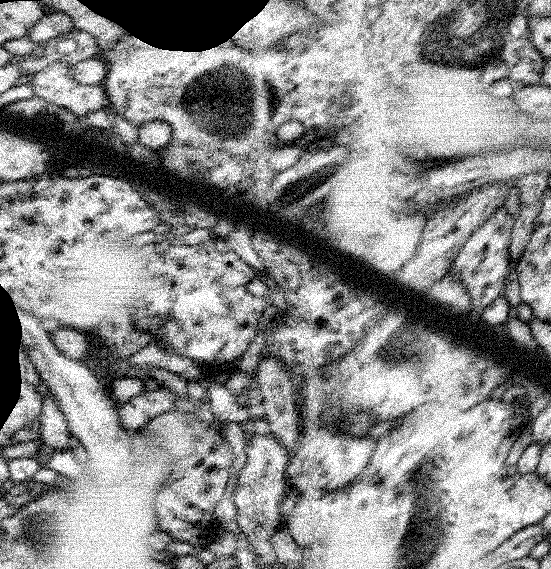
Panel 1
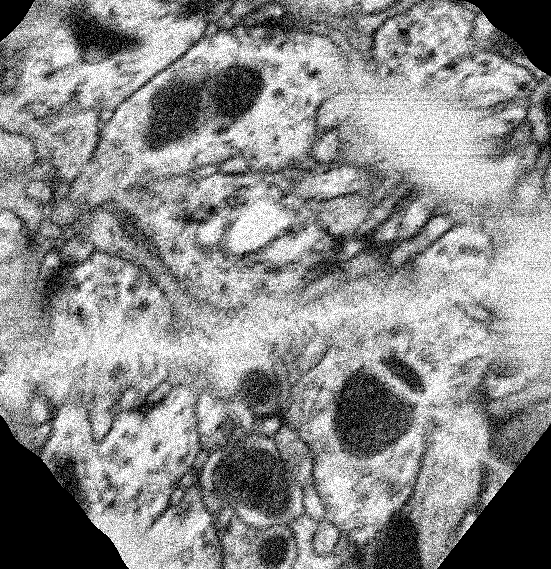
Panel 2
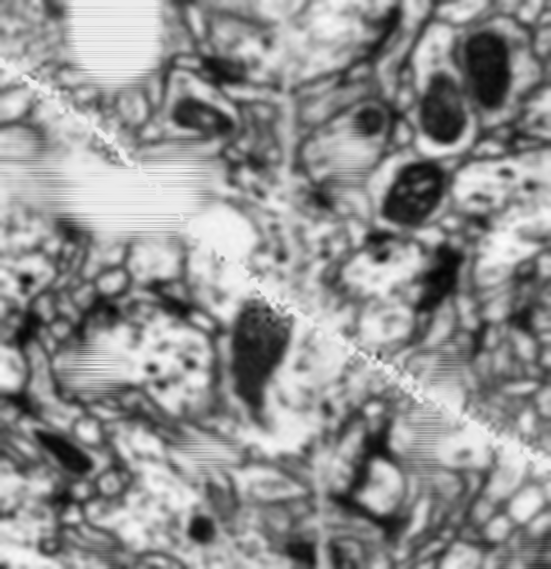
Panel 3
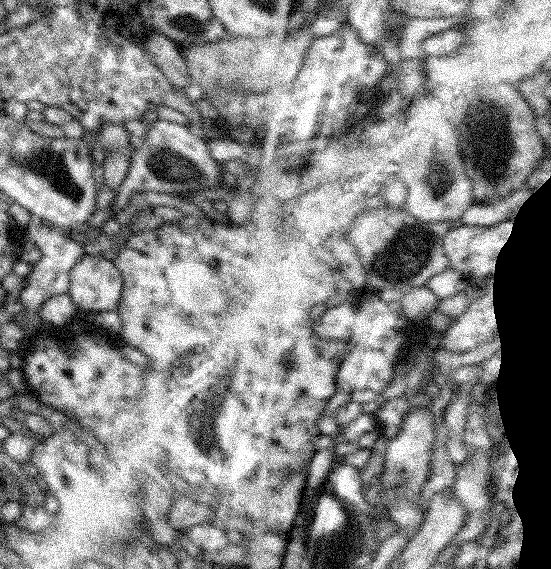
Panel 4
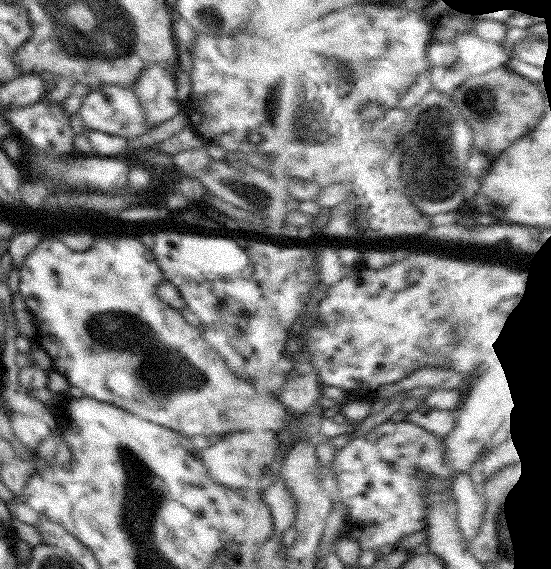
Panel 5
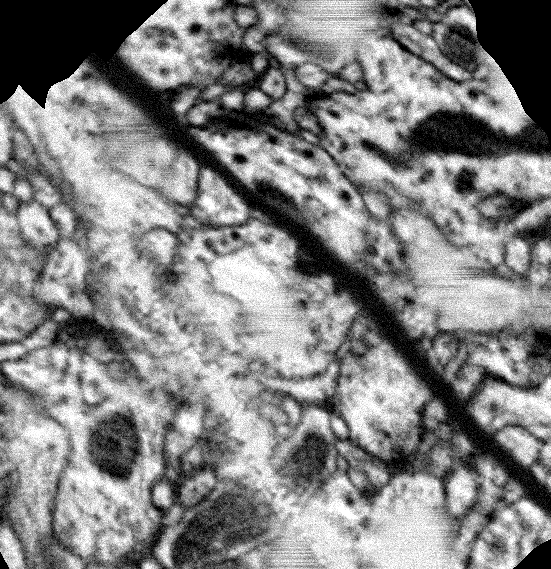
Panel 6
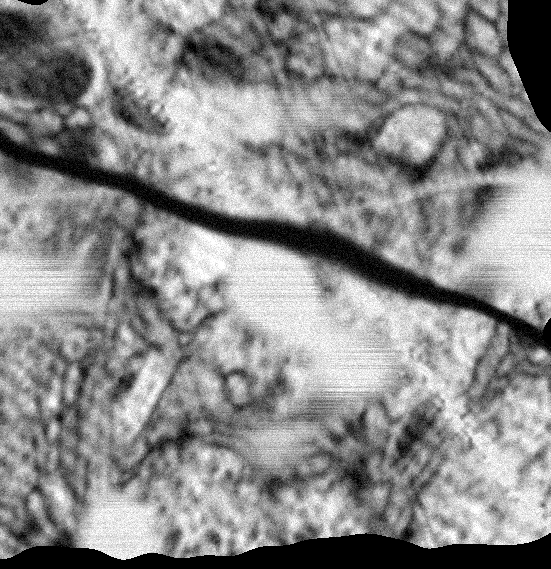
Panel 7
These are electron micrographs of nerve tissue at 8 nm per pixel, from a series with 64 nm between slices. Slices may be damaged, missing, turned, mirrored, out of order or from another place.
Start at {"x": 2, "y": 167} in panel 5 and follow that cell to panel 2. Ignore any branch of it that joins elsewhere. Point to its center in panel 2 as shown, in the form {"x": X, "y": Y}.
{"x": 500, "y": 124}

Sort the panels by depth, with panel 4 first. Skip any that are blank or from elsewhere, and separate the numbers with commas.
4, 3, 7, 6, 1, 5, 2

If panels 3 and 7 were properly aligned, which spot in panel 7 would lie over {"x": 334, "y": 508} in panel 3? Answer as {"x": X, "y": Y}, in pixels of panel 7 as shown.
{"x": 434, "y": 174}

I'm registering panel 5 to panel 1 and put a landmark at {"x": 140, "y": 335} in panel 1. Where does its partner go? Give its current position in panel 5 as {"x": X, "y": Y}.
{"x": 431, "y": 352}

